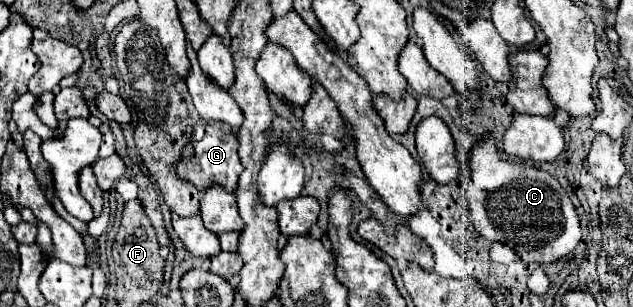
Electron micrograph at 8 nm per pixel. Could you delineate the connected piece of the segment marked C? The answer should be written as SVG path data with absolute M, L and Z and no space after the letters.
M489 135L475 145L469 163L473 177L467 185L467 203L479 235L509 245L525 263L541 265L555 263L577 247L581 239L579 217L555 177L537 171L529 163L503 159Z

